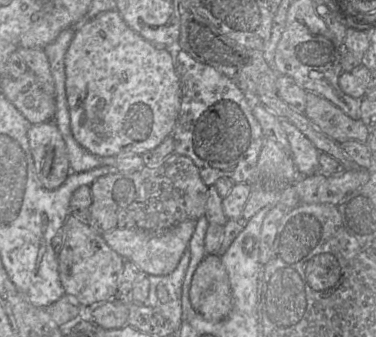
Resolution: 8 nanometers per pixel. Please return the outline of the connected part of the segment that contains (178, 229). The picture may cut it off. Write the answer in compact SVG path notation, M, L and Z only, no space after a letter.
M186 220L164 231L119 228L102 233L102 237L110 248L125 260L134 262L145 274L167 275L178 266L187 250L196 224L196 220Z

